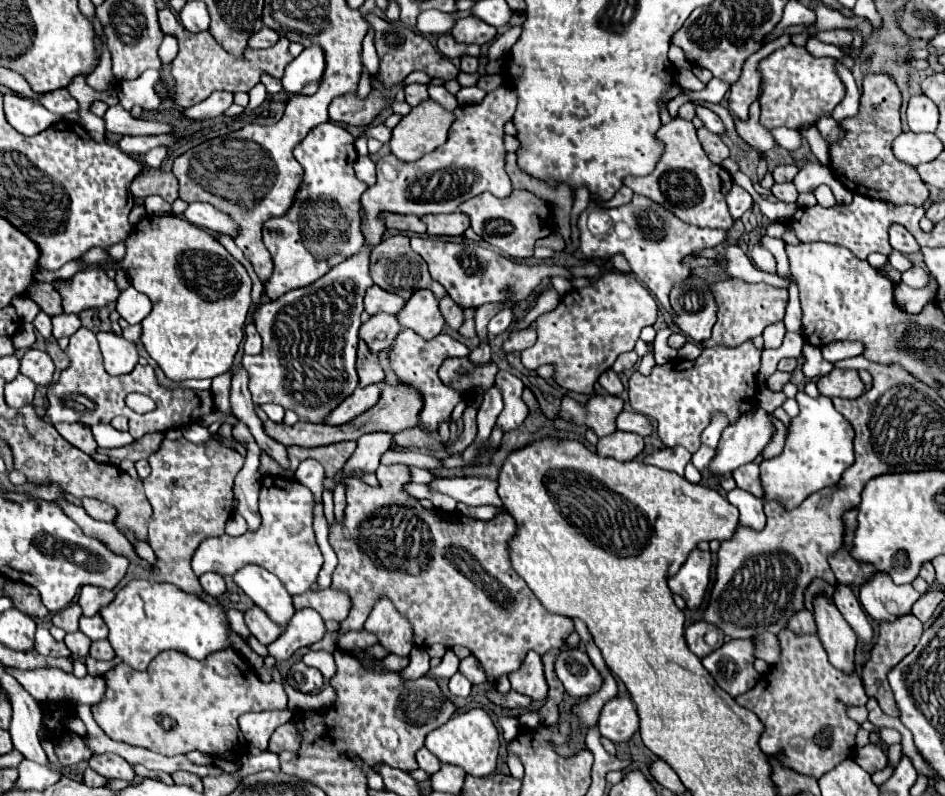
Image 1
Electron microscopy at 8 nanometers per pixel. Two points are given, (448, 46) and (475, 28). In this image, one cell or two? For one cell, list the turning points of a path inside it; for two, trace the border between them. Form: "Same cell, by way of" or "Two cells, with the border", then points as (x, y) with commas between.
Two cells, with the border (450, 33), (453, 36), (453, 39), (457, 41), (457, 43), (477, 44), (480, 46)

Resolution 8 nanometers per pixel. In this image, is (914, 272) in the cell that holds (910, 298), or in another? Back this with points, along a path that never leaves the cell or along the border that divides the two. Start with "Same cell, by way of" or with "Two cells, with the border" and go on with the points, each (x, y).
Two cells, with the border (902, 285), (912, 287), (913, 289), (922, 289), (929, 282), (930, 274)

